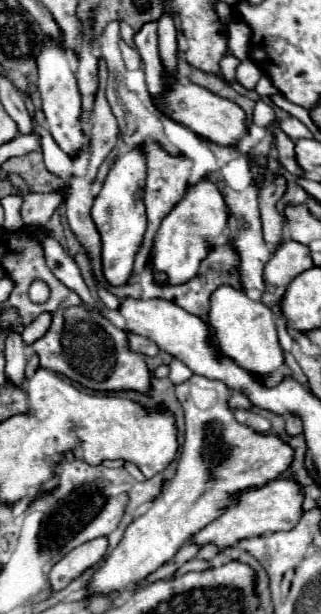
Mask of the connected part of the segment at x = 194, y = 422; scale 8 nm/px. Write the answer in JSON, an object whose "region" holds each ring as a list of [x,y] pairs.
{"region":[[[193,375],[175,387],[175,395],[185,411],[185,443],[175,477],[165,483],[165,491],[139,515],[125,531],[121,543],[87,583],[89,595],[115,595],[131,583],[143,581],[149,573],[167,563],[197,531],[209,525],[233,501],[233,493],[261,487],[283,477],[291,467],[293,449],[277,435],[263,437],[239,425],[227,407],[231,391],[221,381]]]}

